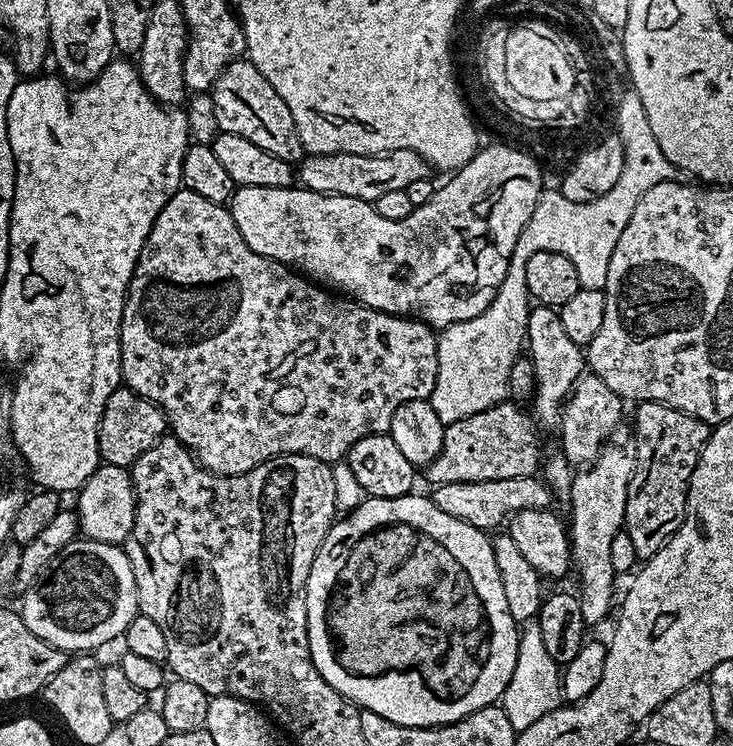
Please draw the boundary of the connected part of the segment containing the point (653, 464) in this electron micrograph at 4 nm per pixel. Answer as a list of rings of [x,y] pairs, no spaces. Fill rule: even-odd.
[[[646,400],[639,405],[636,412],[636,465],[630,478],[630,486],[626,494],[626,514],[623,531],[630,534],[630,542],[634,542],[634,554],[637,558],[654,555],[680,528],[684,508],[688,505],[688,487],[694,474],[694,466],[698,466],[698,458],[706,446],[710,435],[709,425],[698,418],[686,414],[669,404],[661,404],[658,400]]]

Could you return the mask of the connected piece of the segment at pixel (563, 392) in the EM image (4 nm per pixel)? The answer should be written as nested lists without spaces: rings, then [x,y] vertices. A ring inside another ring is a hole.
[[[532,306],[528,310],[528,330],[526,352],[534,366],[536,375],[536,395],[534,404],[542,411],[559,409],[572,392],[572,387],[586,372],[586,356],[581,345],[575,344],[562,326],[559,311],[547,306]]]

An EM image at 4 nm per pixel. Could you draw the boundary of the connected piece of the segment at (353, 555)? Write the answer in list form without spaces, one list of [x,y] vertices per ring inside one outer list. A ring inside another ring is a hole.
[[[416,495],[366,498],[355,510],[341,515],[333,523],[310,566],[308,586],[304,590],[308,615],[308,645],[318,674],[357,708],[382,714],[382,718],[390,718],[390,722],[398,722],[398,726],[436,728],[439,724],[453,724],[478,710],[495,705],[503,697],[510,682],[510,674],[514,674],[520,633],[510,610],[506,610],[506,594],[502,594],[502,578],[498,578],[498,562],[494,562],[489,533],[458,518],[450,518],[450,514],[442,514],[442,510],[438,510],[438,506],[434,506],[434,502],[427,495]]]

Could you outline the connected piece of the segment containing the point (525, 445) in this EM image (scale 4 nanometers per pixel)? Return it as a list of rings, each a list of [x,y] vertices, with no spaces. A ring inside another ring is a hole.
[[[516,402],[495,404],[485,412],[472,412],[470,418],[455,420],[444,429],[444,448],[426,465],[429,485],[446,482],[482,482],[498,478],[518,478],[531,476],[541,467],[540,436],[536,433],[536,424],[523,412]]]

